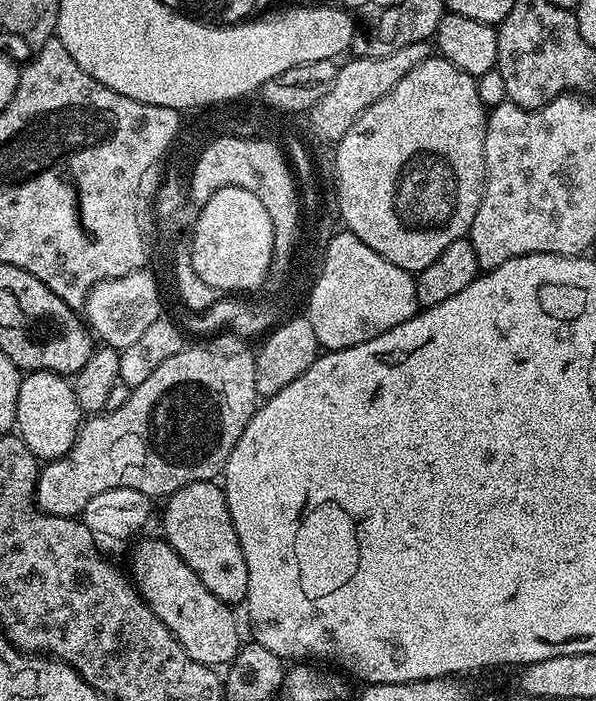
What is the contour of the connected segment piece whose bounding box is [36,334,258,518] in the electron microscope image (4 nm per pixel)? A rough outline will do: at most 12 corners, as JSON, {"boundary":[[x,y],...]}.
{"boundary":[[245,337],[166,358],[47,461],[36,507],[215,481],[258,397]]}

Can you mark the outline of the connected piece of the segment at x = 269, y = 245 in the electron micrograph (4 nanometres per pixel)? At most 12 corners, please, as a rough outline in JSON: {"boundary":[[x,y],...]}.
{"boundary":[[223,188],[190,235],[224,294],[265,283],[278,233],[250,190]]}

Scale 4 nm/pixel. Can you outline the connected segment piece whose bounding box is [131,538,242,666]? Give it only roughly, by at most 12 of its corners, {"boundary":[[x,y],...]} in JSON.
{"boundary":[[167,540],[133,550],[140,599],[194,662],[240,653],[235,611]]}

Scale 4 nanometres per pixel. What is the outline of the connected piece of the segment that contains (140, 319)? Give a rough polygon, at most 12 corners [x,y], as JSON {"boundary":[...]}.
{"boundary":[[148,270],[103,280],[82,312],[119,350],[161,319]]}

